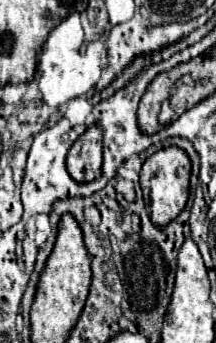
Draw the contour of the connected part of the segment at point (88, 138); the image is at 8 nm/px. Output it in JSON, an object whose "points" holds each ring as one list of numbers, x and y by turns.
{"points":[[93,125,73,143,67,155,67,171,75,181,93,181,101,173,101,127]]}

